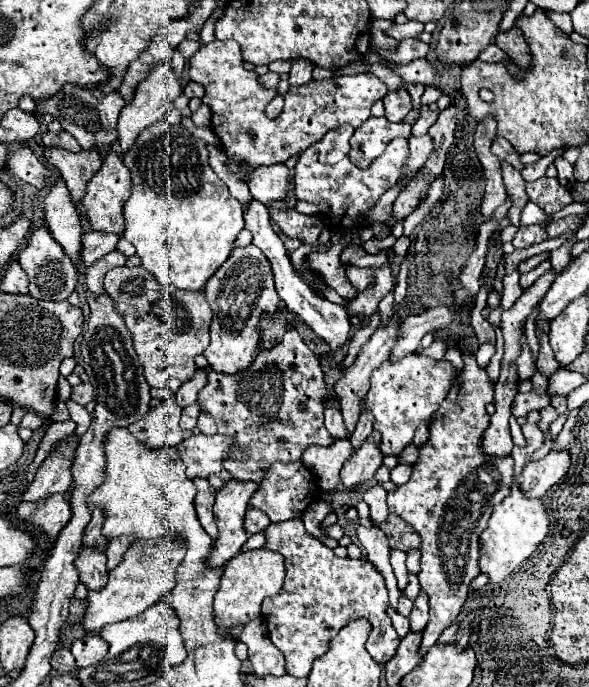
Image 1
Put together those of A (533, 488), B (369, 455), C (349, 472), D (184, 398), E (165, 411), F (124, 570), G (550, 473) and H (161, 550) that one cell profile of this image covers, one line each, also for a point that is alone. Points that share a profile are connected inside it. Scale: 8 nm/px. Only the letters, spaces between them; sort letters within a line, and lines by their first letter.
A G
B C
D
E
F H

